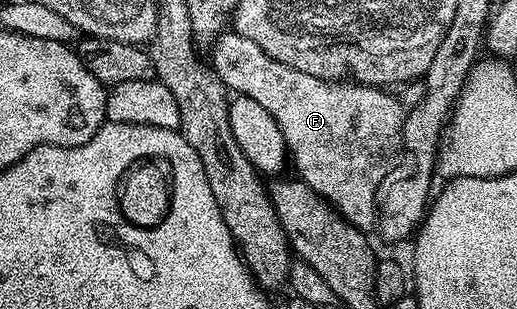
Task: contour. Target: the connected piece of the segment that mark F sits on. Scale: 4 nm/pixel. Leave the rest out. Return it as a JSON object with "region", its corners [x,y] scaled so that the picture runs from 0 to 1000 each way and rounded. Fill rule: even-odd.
{"region":[[[451,100],[429,110],[418,146],[420,159],[422,188],[410,197],[414,233],[437,272],[439,291],[480,320],[495,320],[495,333],[503,333],[503,346],[513,346],[518,372],[534,385],[553,453],[565,547],[569,534],[576,557],[571,563],[580,583],[619,628],[673,725],[702,748],[721,744],[731,709],[731,531],[737,528],[747,479],[760,456],[764,466],[778,437],[781,350],[772,317],[739,282],[698,269],[662,275],[669,269],[629,262],[611,243],[573,230],[503,165],[503,152],[487,139],[487,126],[472,126],[472,113]]]}

